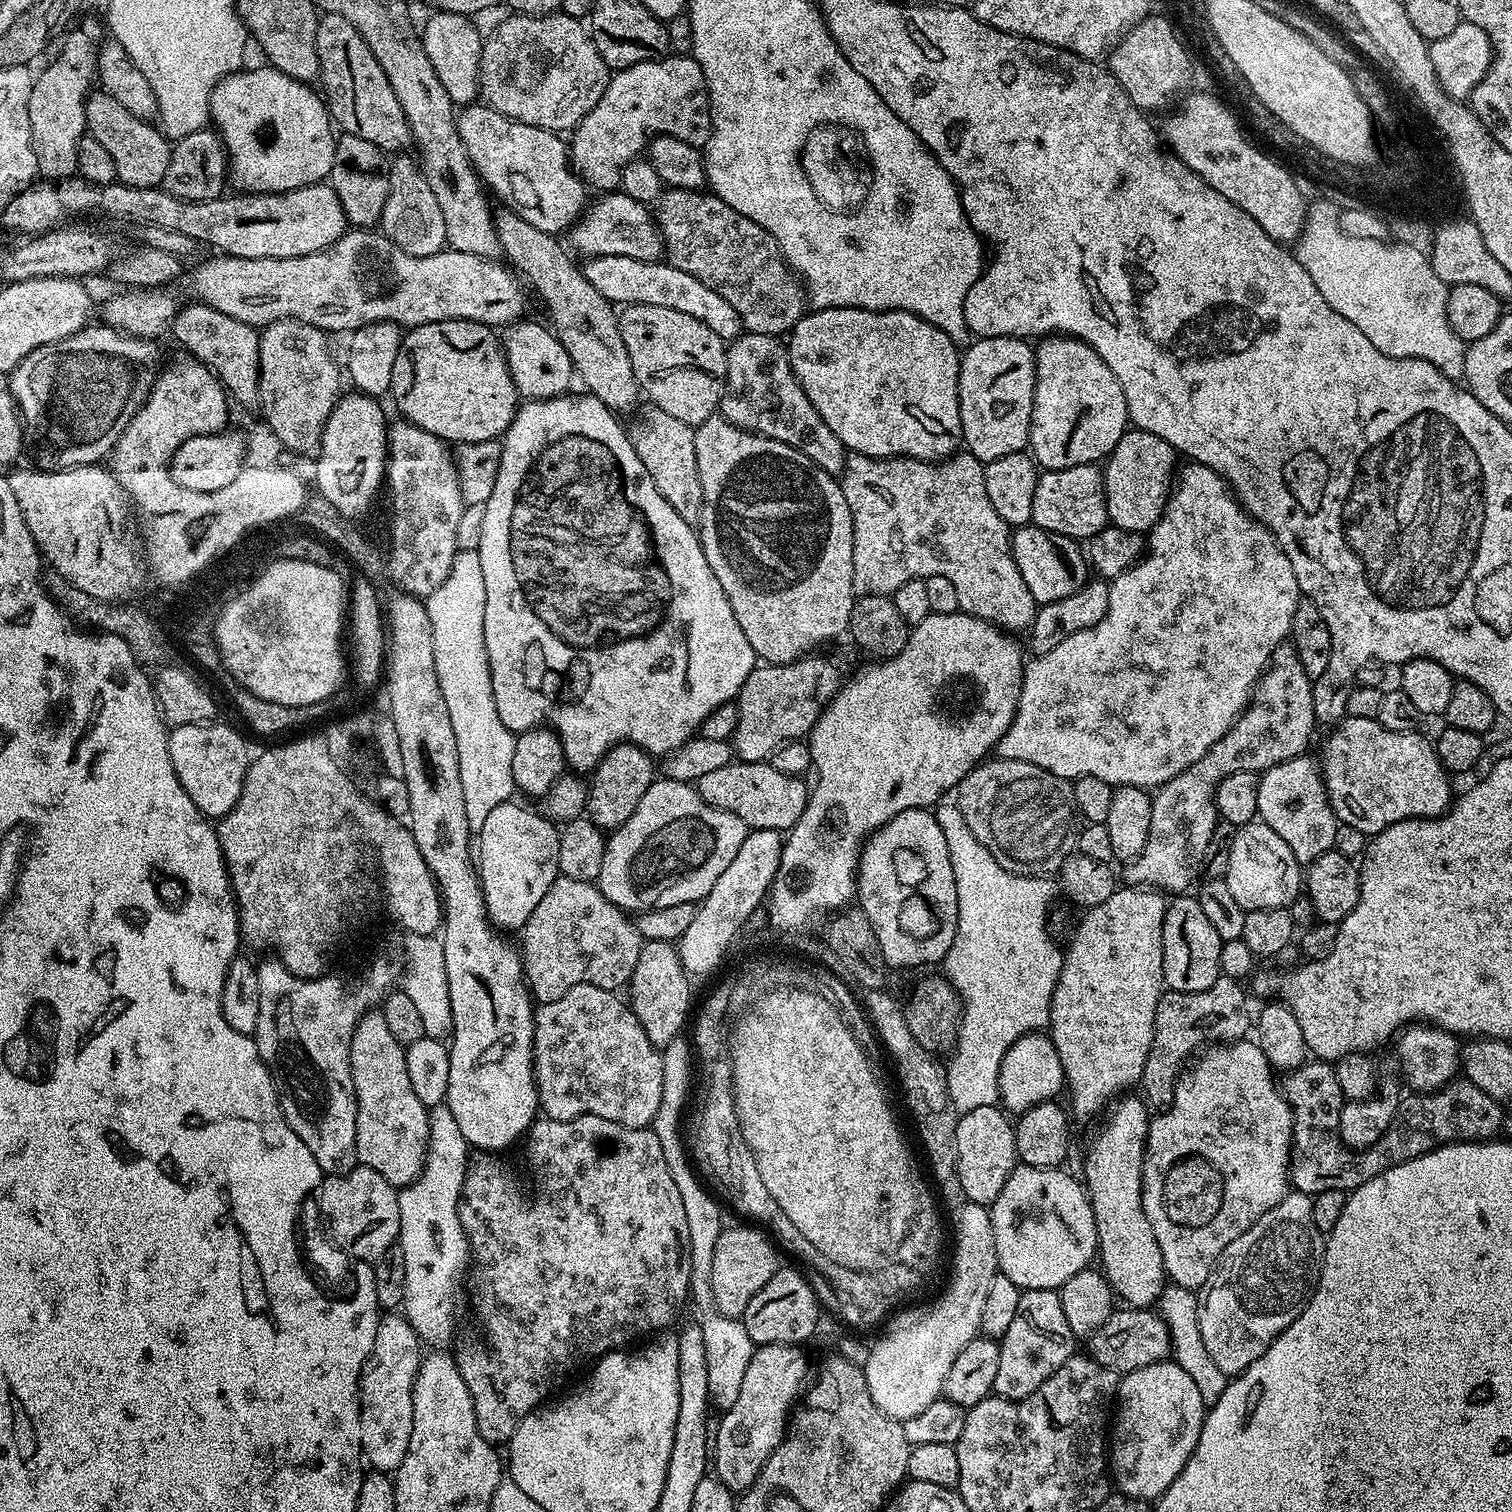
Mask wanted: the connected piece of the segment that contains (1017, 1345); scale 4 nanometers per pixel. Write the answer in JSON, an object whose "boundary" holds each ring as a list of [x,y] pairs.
{"boundary":[[[1029,1288],[1021,1291],[1018,1314],[1014,1314],[1010,1330],[999,1337],[998,1343],[998,1374],[994,1378],[993,1393],[1007,1400],[1021,1400],[1034,1394],[1034,1390],[1038,1390],[1038,1386],[1042,1386],[1042,1382],[1046,1382],[1046,1378],[1062,1366],[1062,1362],[1074,1355],[1078,1338],[1066,1323],[1066,1314],[1062,1314],[1059,1291],[1054,1288]]]}

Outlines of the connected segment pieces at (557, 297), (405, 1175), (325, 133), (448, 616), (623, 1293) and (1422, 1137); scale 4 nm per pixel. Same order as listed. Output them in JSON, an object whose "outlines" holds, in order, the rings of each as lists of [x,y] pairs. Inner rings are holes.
{"outlines":[[[[503,206],[495,209],[494,219],[503,257],[508,258],[507,263],[525,281],[528,279],[532,283],[533,290],[548,307],[548,316],[552,319],[550,327],[562,346],[566,346],[566,354],[570,354],[579,383],[581,380],[588,387],[585,389],[600,399],[610,411],[617,414],[630,411],[636,399],[641,399],[642,393],[640,383],[634,378],[634,366],[630,366],[630,354],[626,354],[626,342],[622,342],[617,309],[602,298],[602,294],[598,294],[590,282],[586,282],[581,267],[575,264],[577,261],[570,255],[569,249],[563,243],[560,245],[553,233],[530,226],[526,218],[518,218],[518,214]]],[[[383,1011],[367,1012],[358,1022],[350,1042],[348,1061],[352,1067],[354,1094],[358,1102],[357,1161],[365,1168],[378,1170],[378,1174],[382,1174],[382,1178],[386,1178],[386,1182],[390,1182],[393,1188],[406,1188],[418,1179],[424,1168],[424,1159],[428,1157],[429,1109],[418,1102],[418,1094],[414,1094],[414,1086],[410,1086],[410,1074],[406,1074],[405,1045],[398,1043],[394,1034],[390,1034]]],[[[263,66],[264,68],[252,68],[231,72],[226,78],[218,82],[218,86],[214,86],[212,97],[208,103],[208,118],[211,127],[218,133],[220,141],[224,144],[224,150],[228,154],[228,175],[231,183],[237,184],[237,189],[243,190],[248,194],[259,194],[262,192],[289,192],[295,188],[301,188],[307,184],[319,184],[327,181],[332,174],[334,166],[334,150],[336,149],[337,133],[334,131],[334,121],[328,115],[328,105],[319,91],[315,92],[315,87],[301,83],[300,80],[290,78],[286,74],[282,74],[278,69],[271,66]]],[[[457,551],[456,558],[450,566],[450,574],[446,574],[446,582],[442,582],[442,586],[438,586],[434,594],[426,597],[426,607],[434,638],[434,666],[442,698],[446,698],[446,710],[450,710],[450,726],[454,726],[454,742],[458,742],[458,778],[462,778],[462,802],[466,802],[469,829],[479,830],[482,822],[486,822],[486,818],[492,812],[503,809],[505,807],[503,804],[511,798],[512,792],[517,791],[512,777],[517,733],[502,726],[502,718],[498,718],[498,710],[494,706],[494,690],[484,637],[486,586],[482,582],[479,551]]],[[[579,1116],[579,1117],[578,1117],[578,1118],[574,1118],[574,1119],[573,1119],[573,1120],[550,1120],[550,1119],[547,1119],[547,1118],[537,1118],[537,1120],[535,1120],[535,1122],[534,1122],[534,1123],[532,1123],[532,1126],[531,1126],[531,1128],[529,1128],[529,1129],[528,1129],[528,1131],[527,1131],[527,1133],[526,1133],[526,1139],[525,1139],[525,1140],[524,1140],[524,1141],[523,1141],[523,1144],[524,1144],[524,1160],[525,1160],[525,1162],[526,1162],[526,1163],[528,1163],[528,1168],[529,1168],[529,1170],[530,1170],[530,1171],[532,1171],[532,1180],[533,1180],[533,1182],[534,1182],[534,1183],[536,1183],[536,1197],[534,1197],[534,1198],[533,1198],[533,1200],[527,1200],[527,1198],[526,1198],[526,1197],[524,1197],[524,1192],[523,1192],[523,1190],[522,1190],[522,1189],[520,1189],[520,1188],[519,1188],[519,1186],[518,1186],[518,1185],[516,1185],[516,1176],[515,1176],[515,1174],[514,1174],[514,1173],[512,1173],[512,1172],[511,1172],[511,1170],[510,1170],[510,1169],[508,1169],[508,1168],[507,1168],[507,1166],[506,1166],[506,1165],[504,1165],[504,1164],[503,1164],[503,1162],[502,1162],[502,1161],[500,1161],[500,1159],[501,1159],[501,1157],[500,1157],[500,1156],[499,1156],[499,1155],[496,1155],[496,1154],[493,1154],[493,1153],[491,1153],[491,1152],[480,1152],[480,1153],[479,1153],[479,1154],[476,1154],[476,1155],[473,1155],[473,1156],[472,1156],[472,1157],[471,1157],[471,1159],[469,1159],[469,1162],[468,1162],[468,1167],[467,1167],[467,1168],[465,1168],[465,1169],[464,1169],[464,1189],[463,1189],[463,1190],[461,1190],[461,1192],[460,1192],[460,1221],[461,1221],[461,1222],[462,1222],[462,1226],[463,1226],[463,1227],[464,1227],[464,1233],[465,1233],[465,1234],[466,1234],[466,1238],[467,1238],[467,1239],[468,1239],[468,1247],[469,1247],[469,1249],[470,1249],[470,1260],[471,1260],[471,1263],[472,1263],[472,1264],[473,1264],[473,1265],[474,1265],[474,1272],[475,1272],[475,1268],[476,1268],[476,1277],[474,1277],[474,1278],[473,1278],[473,1280],[472,1280],[472,1277],[471,1277],[471,1280],[470,1280],[470,1288],[471,1288],[471,1284],[472,1284],[472,1304],[473,1304],[473,1306],[474,1306],[474,1307],[476,1307],[476,1316],[477,1316],[477,1318],[478,1318],[478,1319],[480,1319],[480,1324],[481,1324],[481,1326],[482,1326],[482,1327],[484,1327],[484,1336],[485,1336],[485,1338],[486,1338],[486,1339],[488,1339],[488,1348],[479,1348],[479,1346],[478,1346],[478,1345],[476,1345],[476,1344],[468,1344],[468,1345],[466,1345],[466,1346],[465,1346],[465,1348],[464,1348],[464,1349],[462,1349],[462,1350],[461,1350],[461,1352],[459,1352],[459,1351],[457,1351],[457,1352],[456,1352],[456,1353],[455,1353],[455,1358],[456,1358],[456,1365],[457,1365],[457,1366],[458,1366],[458,1370],[459,1370],[459,1371],[460,1371],[460,1373],[461,1373],[461,1374],[462,1374],[462,1382],[466,1382],[466,1390],[470,1390],[470,1398],[474,1398],[474,1414],[475,1414],[475,1415],[476,1415],[476,1421],[477,1421],[477,1422],[478,1422],[478,1430],[479,1430],[479,1431],[480,1431],[480,1433],[481,1433],[481,1434],[482,1434],[482,1438],[486,1438],[486,1442],[490,1442],[490,1443],[491,1443],[491,1444],[492,1444],[492,1445],[493,1445],[493,1446],[504,1446],[504,1445],[507,1445],[507,1443],[508,1443],[508,1440],[509,1440],[509,1439],[510,1439],[510,1438],[511,1438],[511,1436],[512,1436],[512,1435],[513,1435],[513,1434],[514,1434],[514,1430],[518,1430],[518,1422],[522,1422],[522,1418],[526,1418],[526,1414],[530,1414],[530,1413],[531,1413],[531,1412],[532,1412],[532,1411],[534,1411],[534,1409],[536,1409],[536,1408],[539,1408],[539,1407],[541,1407],[541,1405],[543,1405],[543,1404],[544,1404],[544,1403],[545,1403],[545,1401],[547,1401],[547,1400],[548,1400],[548,1399],[549,1399],[549,1397],[548,1397],[548,1398],[547,1398],[547,1396],[548,1396],[548,1395],[550,1395],[550,1394],[551,1394],[551,1392],[552,1392],[552,1391],[554,1391],[554,1390],[555,1390],[555,1388],[556,1388],[556,1387],[558,1387],[558,1386],[559,1386],[559,1384],[560,1384],[560,1383],[562,1383],[562,1382],[563,1382],[563,1380],[564,1380],[564,1379],[566,1379],[566,1378],[567,1378],[567,1376],[568,1376],[568,1375],[570,1375],[570,1374],[571,1374],[571,1372],[572,1372],[572,1371],[574,1371],[574,1370],[575,1370],[575,1368],[576,1368],[576,1367],[578,1367],[578,1366],[579,1366],[579,1364],[584,1364],[584,1363],[586,1363],[586,1364],[585,1364],[585,1365],[587,1365],[587,1364],[588,1364],[588,1363],[589,1363],[589,1362],[592,1362],[592,1361],[595,1361],[595,1360],[596,1360],[596,1359],[597,1359],[597,1358],[599,1358],[599,1357],[601,1357],[601,1356],[603,1356],[603,1355],[604,1355],[604,1353],[606,1353],[606,1352],[614,1352],[614,1351],[617,1351],[617,1350],[620,1350],[620,1349],[623,1349],[623,1348],[624,1348],[624,1347],[625,1347],[625,1346],[628,1346],[628,1345],[631,1345],[631,1344],[628,1344],[628,1343],[630,1343],[630,1342],[631,1342],[631,1340],[636,1340],[636,1339],[638,1339],[638,1338],[639,1338],[639,1336],[644,1336],[644,1335],[646,1335],[646,1334],[647,1334],[647,1332],[656,1332],[656,1331],[658,1331],[658,1330],[659,1330],[659,1328],[664,1328],[664,1327],[666,1327],[666,1326],[667,1326],[667,1324],[668,1324],[668,1323],[670,1323],[670,1322],[671,1322],[671,1320],[672,1320],[672,1319],[674,1319],[674,1318],[675,1318],[675,1316],[676,1316],[676,1315],[678,1315],[678,1314],[679,1314],[679,1312],[680,1312],[680,1307],[682,1307],[682,1306],[683,1306],[683,1304],[684,1304],[684,1300],[685,1300],[685,1304],[686,1304],[686,1301],[687,1301],[687,1300],[688,1300],[688,1299],[689,1299],[689,1296],[690,1296],[690,1293],[689,1293],[689,1291],[688,1291],[688,1287],[689,1287],[689,1286],[690,1286],[690,1274],[691,1274],[691,1273],[692,1273],[692,1259],[691,1259],[691,1258],[690,1258],[690,1226],[686,1226],[686,1206],[682,1206],[682,1194],[678,1194],[678,1186],[674,1186],[674,1178],[673,1178],[673,1177],[672,1177],[672,1175],[671,1175],[671,1174],[670,1174],[670,1166],[666,1166],[666,1154],[662,1154],[662,1142],[658,1142],[658,1134],[657,1134],[657,1133],[656,1133],[656,1132],[653,1132],[653,1131],[652,1131],[652,1129],[651,1129],[651,1127],[647,1127],[647,1128],[627,1128],[627,1127],[626,1127],[626,1126],[622,1126],[622,1125],[621,1125],[621,1124],[619,1124],[619,1123],[618,1123],[618,1122],[610,1122],[610,1121],[609,1121],[609,1120],[607,1120],[607,1119],[606,1119],[606,1118],[598,1118],[598,1117],[597,1117],[597,1116]]],[[[1313,1059],[1306,1062],[1301,1068],[1295,1068],[1287,1073],[1282,1080],[1284,1101],[1292,1111],[1292,1159],[1288,1162],[1288,1179],[1291,1187],[1297,1192],[1304,1192],[1307,1196],[1317,1196],[1326,1190],[1342,1190],[1345,1194],[1353,1192],[1358,1186],[1370,1182],[1378,1174],[1390,1170],[1394,1166],[1402,1166],[1402,1162],[1418,1158],[1440,1144],[1453,1142],[1479,1142],[1494,1140],[1501,1135],[1504,1127],[1505,1109],[1502,1110],[1501,1101],[1490,1098],[1486,1090],[1478,1090],[1474,1082],[1457,1078],[1451,1080],[1447,1086],[1436,1092],[1418,1092],[1405,1095],[1396,1107],[1394,1118],[1390,1126],[1368,1148],[1359,1150],[1347,1148],[1340,1137],[1340,1115],[1345,1106],[1344,1095],[1338,1086],[1335,1067],[1331,1063]]]]}

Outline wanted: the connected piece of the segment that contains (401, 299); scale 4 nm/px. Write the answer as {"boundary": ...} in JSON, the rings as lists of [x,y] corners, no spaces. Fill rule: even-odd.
{"boundary":[[[349,230],[337,244],[298,258],[275,260],[238,258],[223,254],[213,257],[213,260],[208,260],[193,270],[192,292],[196,295],[193,297],[222,314],[230,314],[230,318],[238,318],[238,322],[253,326],[267,326],[275,320],[300,320],[303,324],[322,328],[328,334],[351,334],[357,328],[378,322],[398,324],[404,330],[447,320],[469,320],[489,326],[507,326],[525,315],[521,281],[503,263],[500,265],[496,264],[500,262],[492,258],[451,250],[433,256],[411,256],[376,230]]]}

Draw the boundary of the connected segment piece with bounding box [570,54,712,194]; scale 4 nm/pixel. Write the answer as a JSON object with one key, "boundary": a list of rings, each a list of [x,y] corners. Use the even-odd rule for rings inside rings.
{"boundary":[[[669,54],[659,60],[638,62],[609,75],[606,90],[602,98],[598,98],[598,106],[586,113],[571,133],[570,159],[573,170],[589,189],[597,188],[597,193],[607,194],[619,189],[622,170],[626,170],[628,163],[645,151],[653,134],[673,136],[685,140],[687,144],[703,146],[707,144],[711,133],[712,108],[708,104],[708,87],[702,74],[702,66],[698,66],[691,55]]]}

